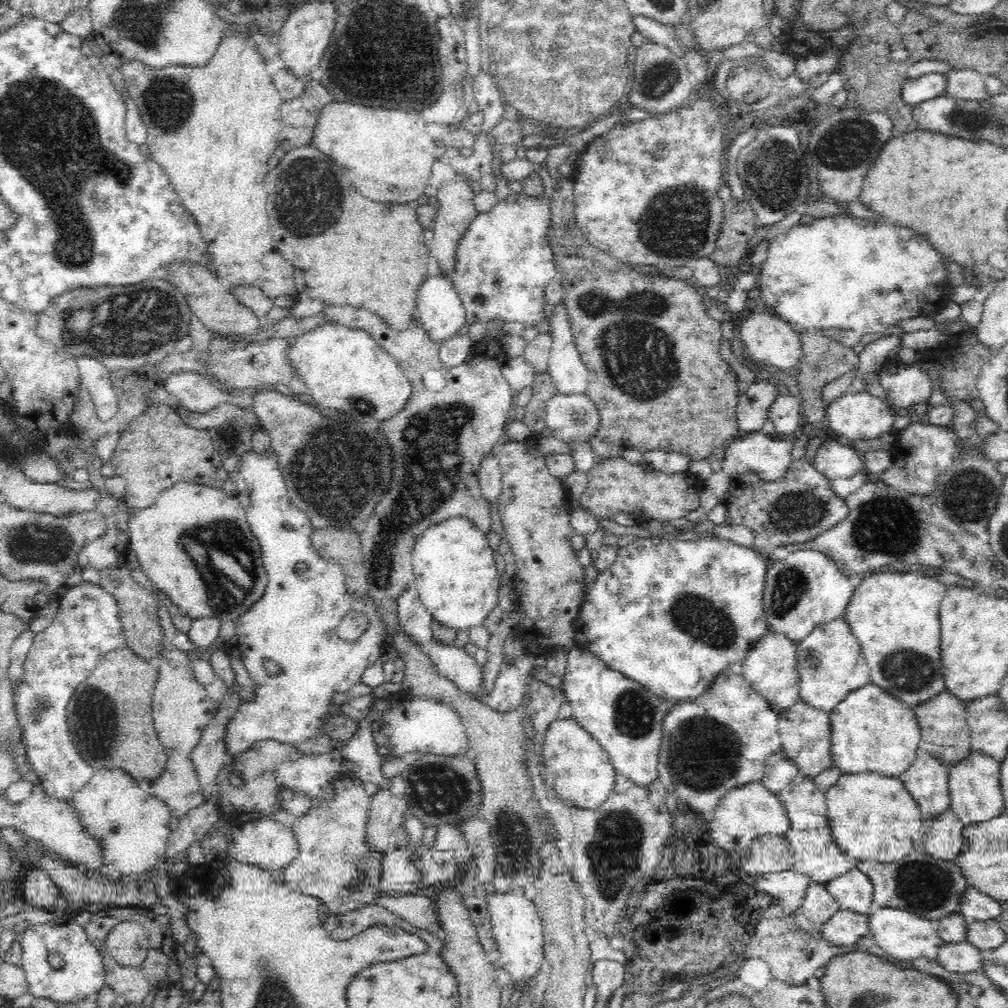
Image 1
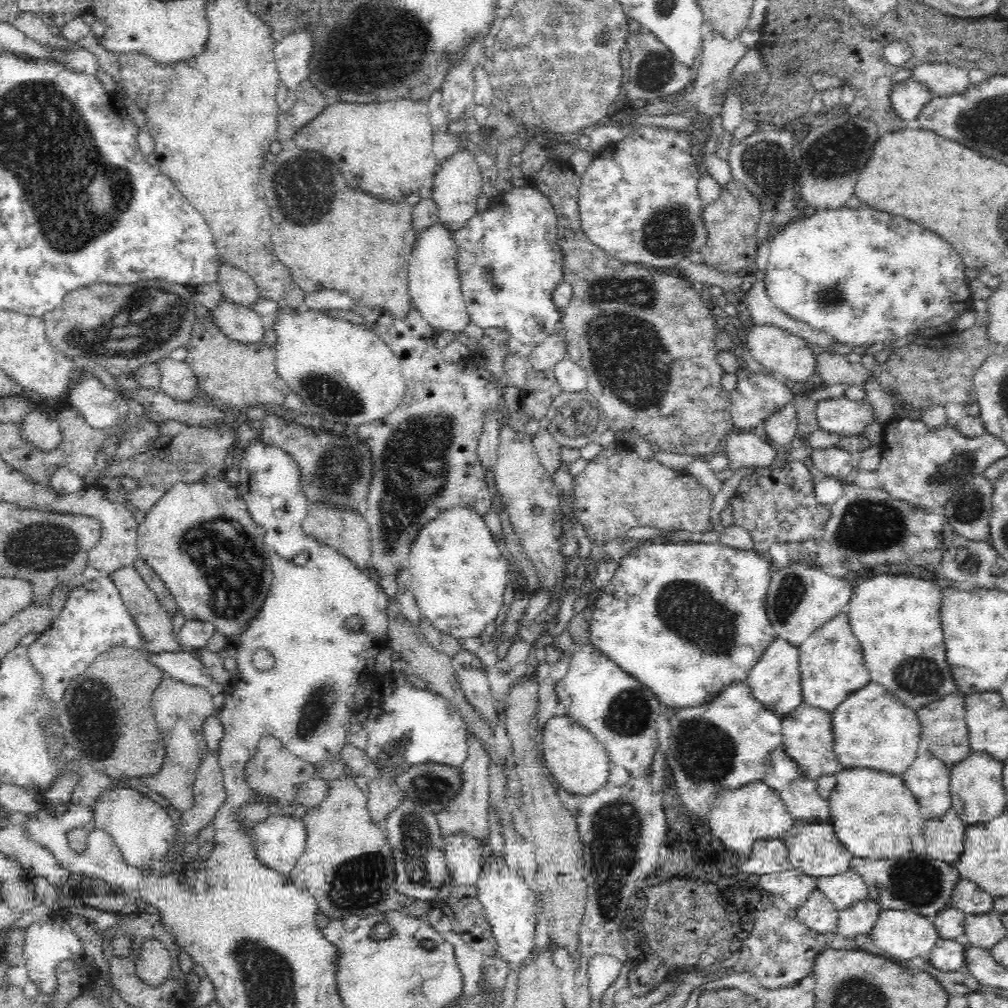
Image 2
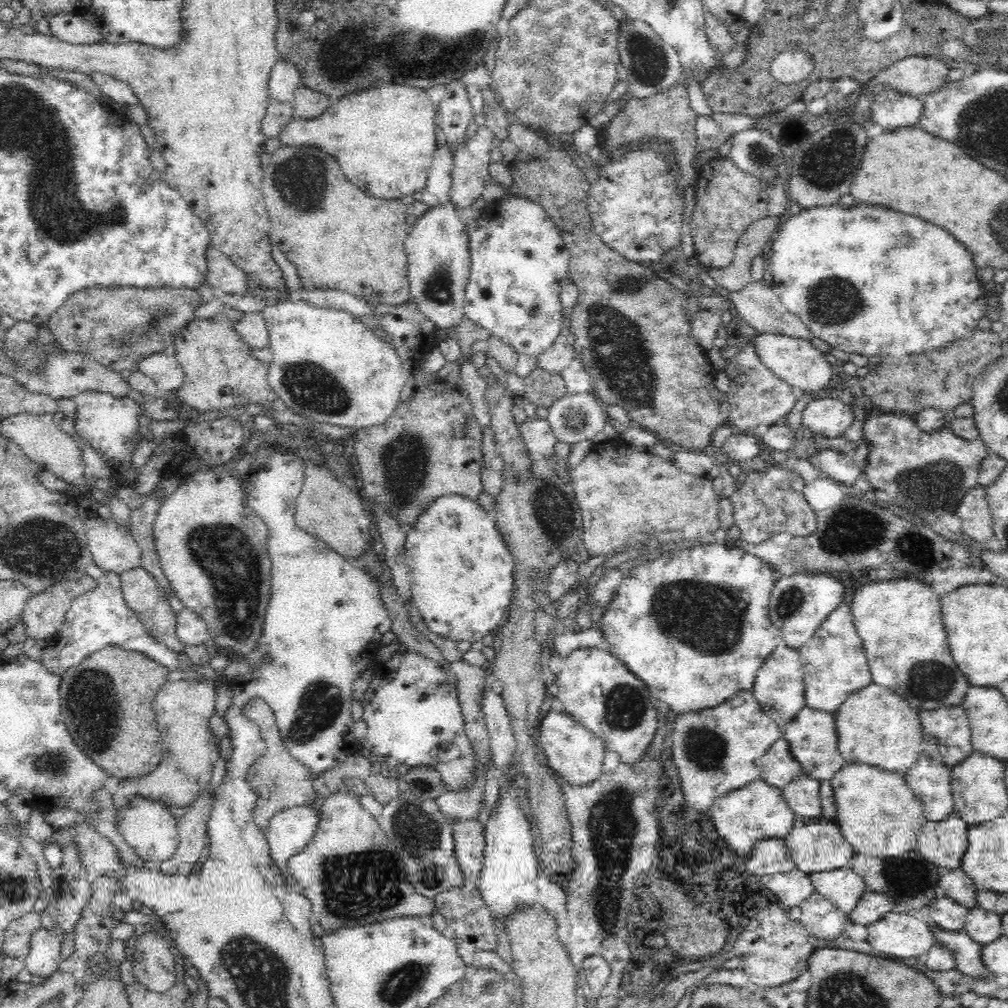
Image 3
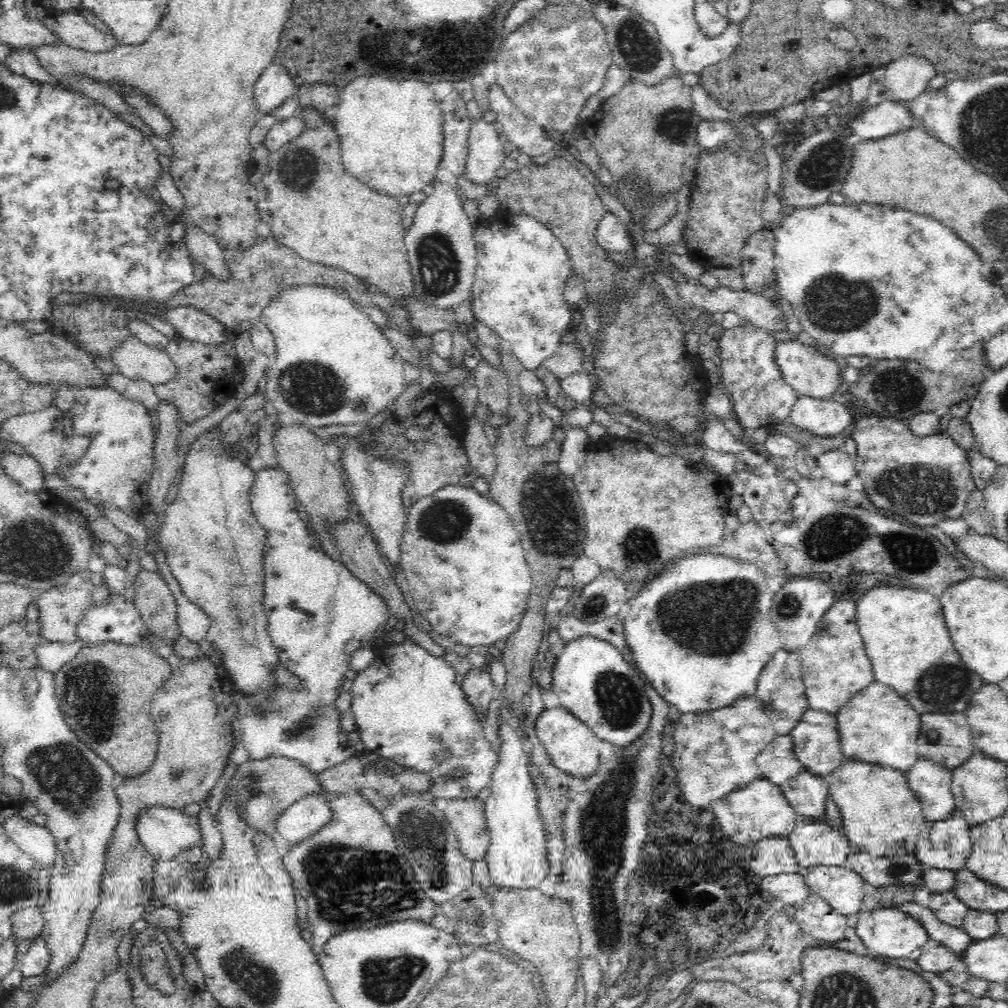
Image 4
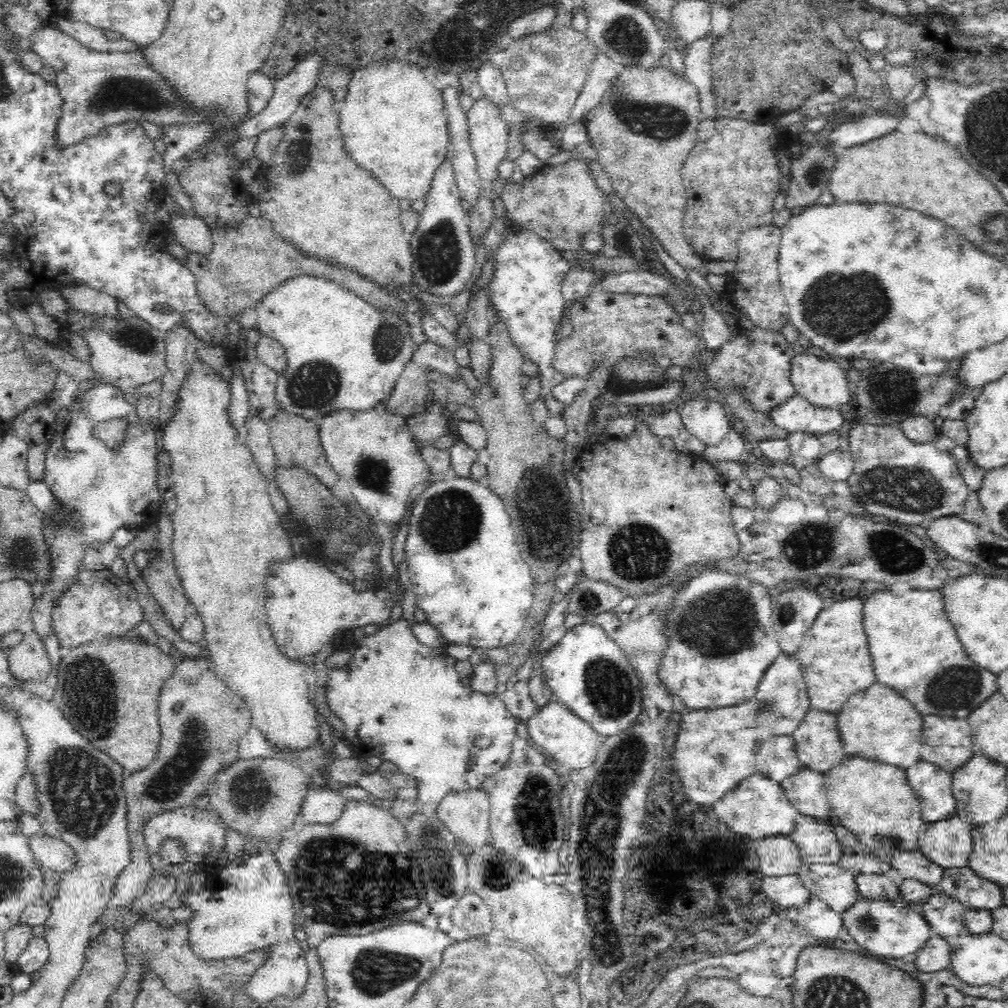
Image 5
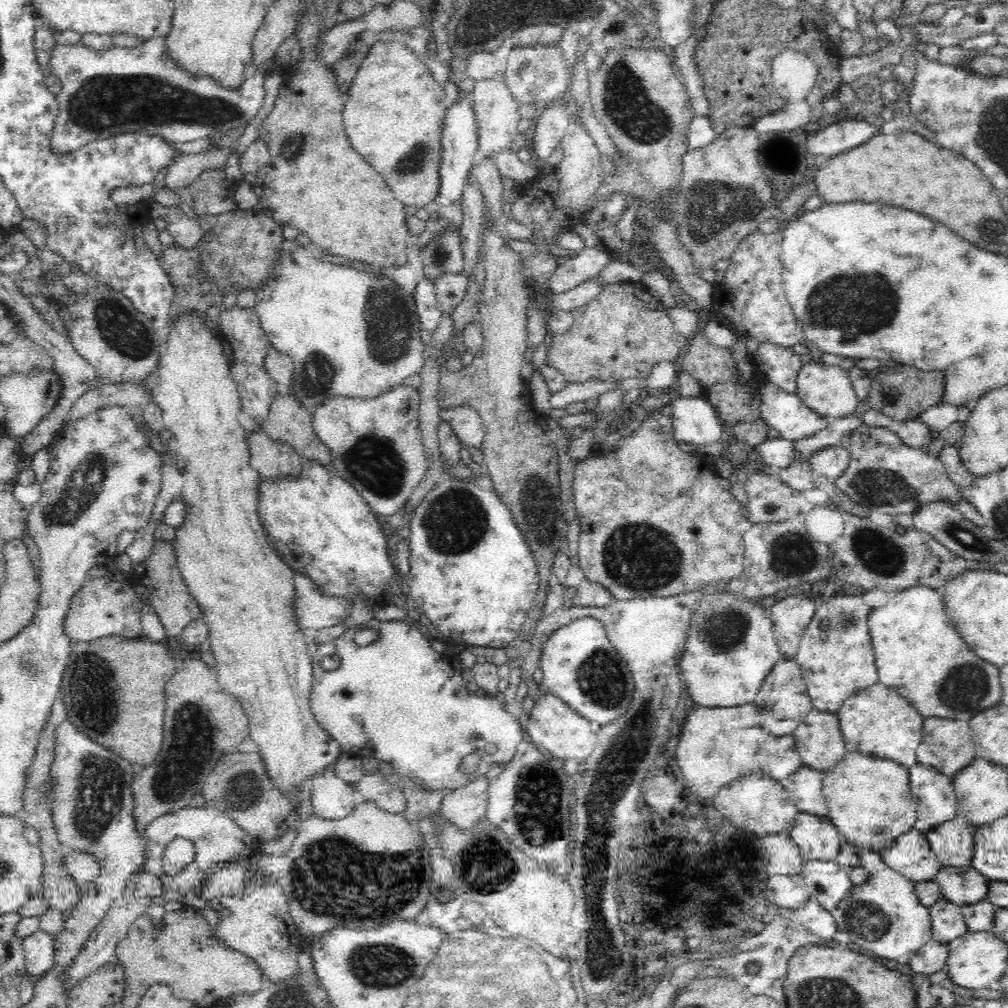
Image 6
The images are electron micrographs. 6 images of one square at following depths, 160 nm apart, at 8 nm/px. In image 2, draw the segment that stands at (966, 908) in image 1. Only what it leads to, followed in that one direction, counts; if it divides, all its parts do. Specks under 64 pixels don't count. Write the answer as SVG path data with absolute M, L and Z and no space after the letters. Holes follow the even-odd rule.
M960 879L952 890L952 906L965 914L986 914L995 911L995 897L984 892L976 883L968 879Z

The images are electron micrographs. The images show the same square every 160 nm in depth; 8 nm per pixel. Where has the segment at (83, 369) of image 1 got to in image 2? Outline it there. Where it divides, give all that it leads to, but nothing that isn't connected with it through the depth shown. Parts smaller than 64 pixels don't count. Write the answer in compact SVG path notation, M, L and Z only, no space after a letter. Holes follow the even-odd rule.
M83 370L80 380L69 390L67 406L78 407L86 422L96 429L111 427L120 417L130 414L128 401L117 391L104 386L102 380L88 370Z

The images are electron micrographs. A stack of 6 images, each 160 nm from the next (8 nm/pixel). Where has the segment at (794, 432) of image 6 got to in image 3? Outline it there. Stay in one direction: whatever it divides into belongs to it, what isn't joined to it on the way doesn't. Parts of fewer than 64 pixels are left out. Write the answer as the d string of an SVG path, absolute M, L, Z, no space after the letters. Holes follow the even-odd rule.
M831 396L813 399L802 410L802 422L806 423L816 435L836 438L843 436L854 422L854 410L851 404Z

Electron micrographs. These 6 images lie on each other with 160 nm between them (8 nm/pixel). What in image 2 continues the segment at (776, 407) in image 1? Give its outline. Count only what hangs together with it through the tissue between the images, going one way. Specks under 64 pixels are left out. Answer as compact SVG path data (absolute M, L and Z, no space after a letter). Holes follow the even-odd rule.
M792 400L779 411L773 412L765 422L765 437L784 450L797 437L798 415Z

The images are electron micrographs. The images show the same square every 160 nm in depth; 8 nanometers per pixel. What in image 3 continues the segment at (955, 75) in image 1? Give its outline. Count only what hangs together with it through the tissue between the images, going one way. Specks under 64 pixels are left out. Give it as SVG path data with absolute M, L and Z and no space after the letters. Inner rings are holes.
M912 55L880 71L871 83L883 84L885 89L896 89L920 97L946 86L948 74L950 68L939 58Z

